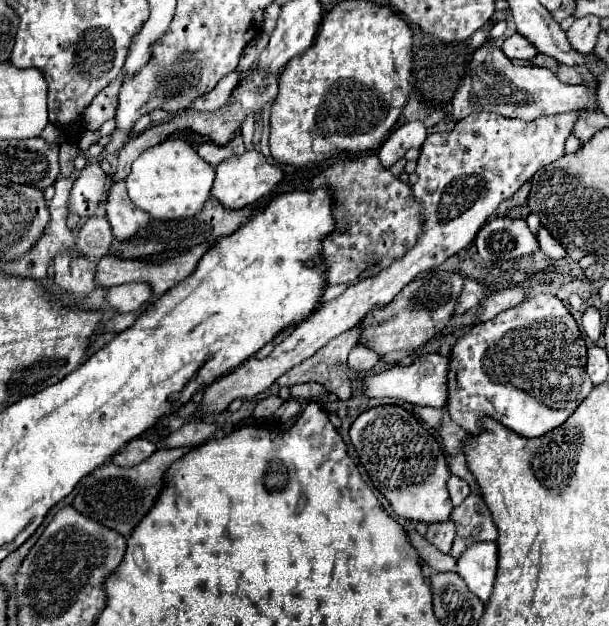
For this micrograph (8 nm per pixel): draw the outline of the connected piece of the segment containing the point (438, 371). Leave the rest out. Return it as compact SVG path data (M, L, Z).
M431 353L431 355L417 359L409 367L395 365L385 371L367 373L367 377L361 377L363 395L365 397L395 397L395 399L403 399L413 405L445 407L445 403L447 403L447 371L449 371L449 357Z

